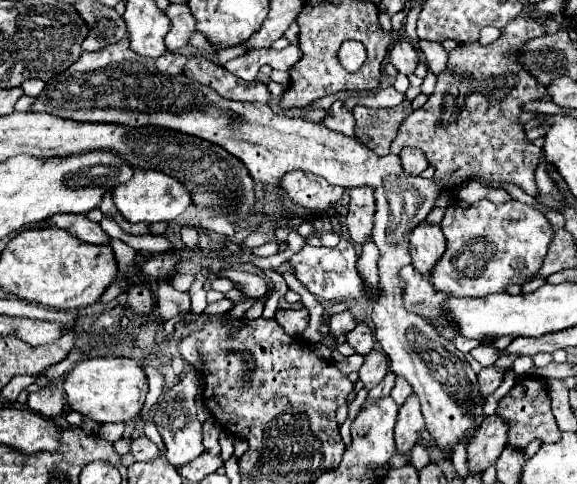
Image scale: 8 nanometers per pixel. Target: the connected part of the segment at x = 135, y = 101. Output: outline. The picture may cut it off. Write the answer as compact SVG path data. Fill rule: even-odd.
M126 38L98 52L84 52L68 70L58 74L58 78L52 78L50 82L46 82L46 88L34 98L34 104L28 110L46 112L46 114L66 118L66 120L76 120L76 122L104 122L104 124L120 124L126 128L158 126L158 128L168 128L174 132L198 136L202 140L208 140L212 144L226 148L232 156L244 162L244 166L250 170L250 176L254 180L260 180L266 184L276 184L286 172L304 170L304 172L318 174L326 178L330 184L342 186L346 190L356 188L356 186L374 188L376 214L374 214L372 240L380 250L378 274L380 274L380 288L382 288L382 298L374 304L374 312L372 312L374 336L380 342L386 356L390 358L390 370L396 376L406 378L410 386L414 388L414 394L420 398L422 414L426 420L426 430L430 432L430 436L434 438L440 450L452 450L466 436L468 430L478 430L480 424L484 422L484 414L482 414L484 398L478 392L476 372L470 368L466 356L452 342L442 338L436 332L436 328L424 322L418 314L410 314L402 306L402 278L398 278L398 270L410 264L410 254L408 254L410 232L414 230L414 226L424 222L424 218L434 208L434 202L438 200L446 184L436 182L434 178L426 180L422 176L408 176L402 170L400 156L394 156L394 154L378 156L370 148L366 148L362 142L358 142L358 138L346 136L342 132L334 132L326 128L324 124L312 124L306 120L288 118L284 114L274 114L270 106L266 104L250 104L250 102L236 102L236 100L222 98L220 94L216 94L208 86L202 86L200 82L194 82L192 78L186 78L182 74L168 76L168 74L158 72L154 62L156 62L154 58L146 58L130 50L130 42Z

